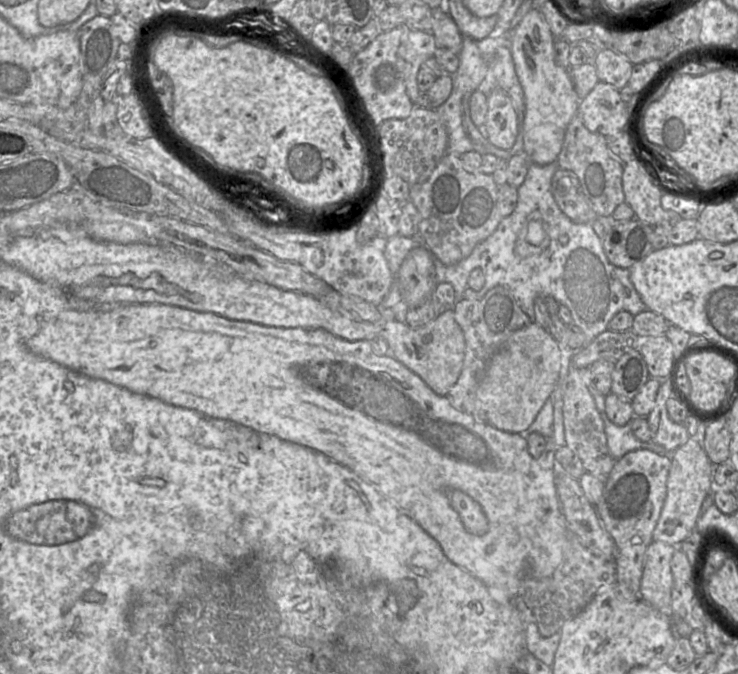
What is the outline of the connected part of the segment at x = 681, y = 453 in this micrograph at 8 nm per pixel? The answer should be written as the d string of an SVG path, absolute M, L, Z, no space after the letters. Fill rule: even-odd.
M690 438L687 443L670 453L671 467L667 480L667 494L659 520L653 532L653 542L663 542L673 546L681 545L695 532L704 501L712 497L712 462L702 445Z

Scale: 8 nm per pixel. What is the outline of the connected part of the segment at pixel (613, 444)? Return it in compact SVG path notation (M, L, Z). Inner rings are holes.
M600 415L603 423L607 446L614 460L635 450L648 450L656 454L667 455L669 452L654 442L642 442L635 437L629 425L618 426L612 423L606 415Z

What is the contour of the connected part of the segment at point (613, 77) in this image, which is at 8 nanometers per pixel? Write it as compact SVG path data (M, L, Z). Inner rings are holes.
M610 49L600 50L593 63L601 82L623 88L628 83L634 65L625 57Z

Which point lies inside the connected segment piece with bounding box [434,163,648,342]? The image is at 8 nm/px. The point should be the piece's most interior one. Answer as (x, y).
(570, 266)

